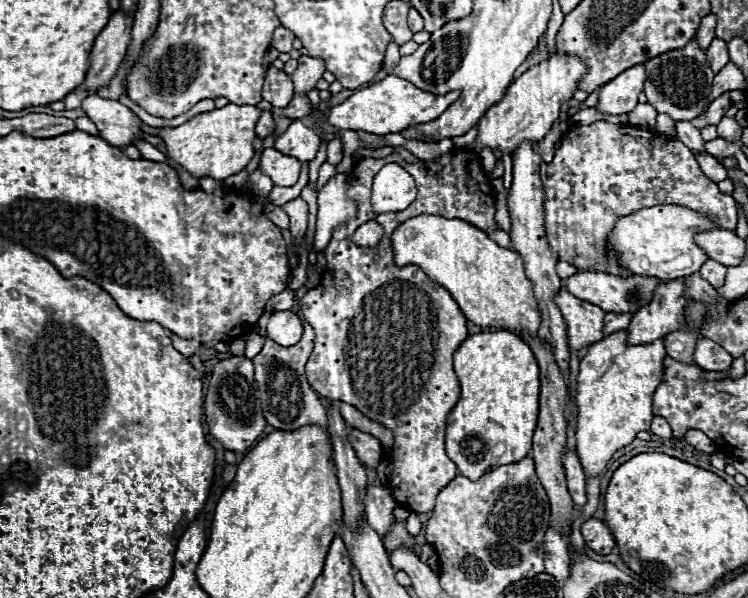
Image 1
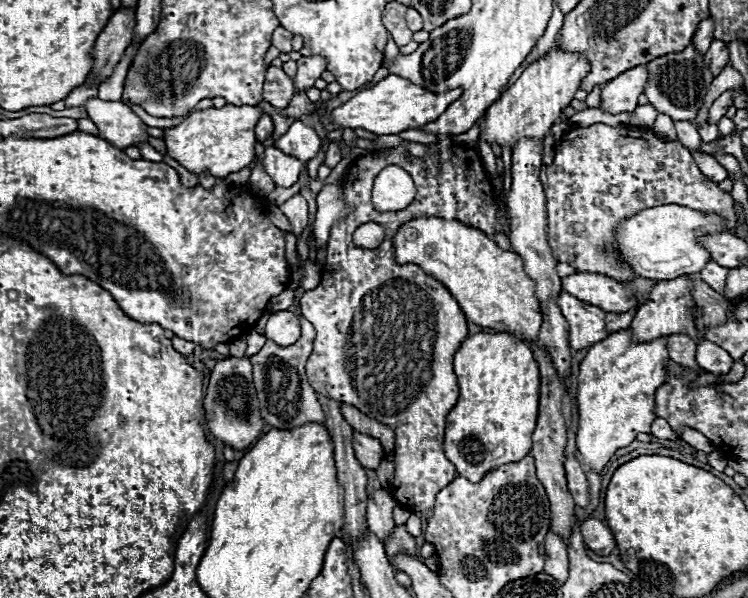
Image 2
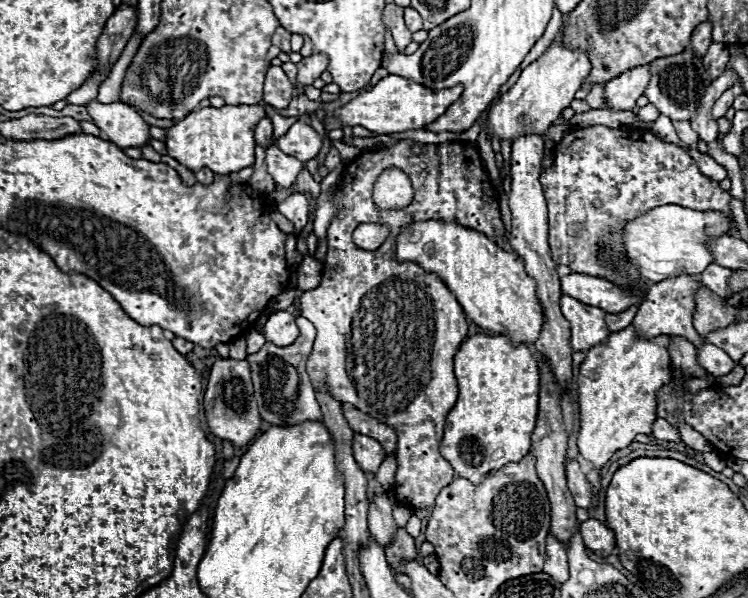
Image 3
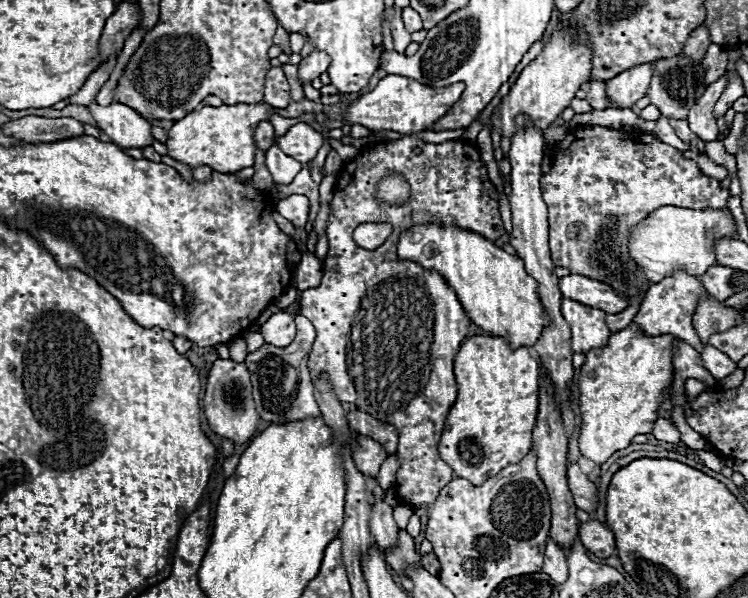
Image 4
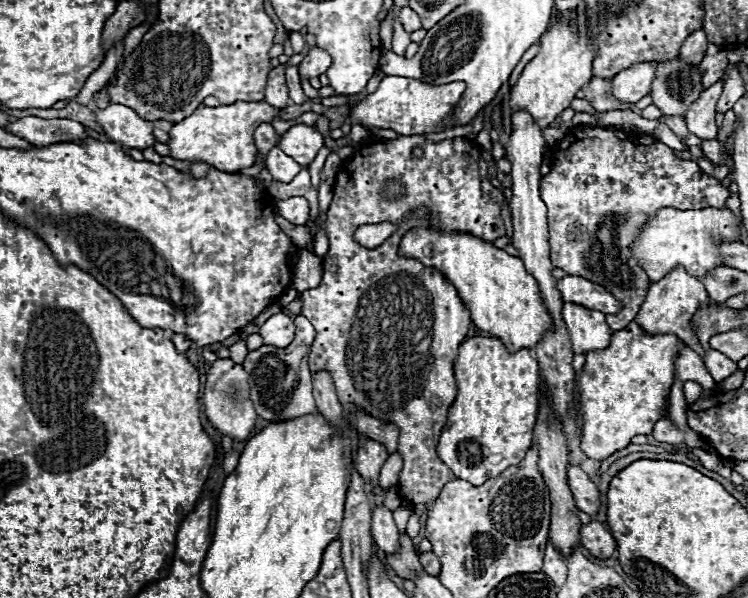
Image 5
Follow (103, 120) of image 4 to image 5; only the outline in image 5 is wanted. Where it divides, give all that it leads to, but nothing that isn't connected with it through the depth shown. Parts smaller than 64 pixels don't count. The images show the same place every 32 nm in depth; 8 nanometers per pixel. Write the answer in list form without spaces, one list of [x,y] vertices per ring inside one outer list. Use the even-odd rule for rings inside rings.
[[[92,104],[94,114],[98,116],[100,126],[104,132],[112,138],[112,142],[118,142],[128,148],[138,148],[146,150],[156,144],[154,138],[154,124],[148,120],[142,120],[124,104],[110,104],[104,110],[98,110]]]

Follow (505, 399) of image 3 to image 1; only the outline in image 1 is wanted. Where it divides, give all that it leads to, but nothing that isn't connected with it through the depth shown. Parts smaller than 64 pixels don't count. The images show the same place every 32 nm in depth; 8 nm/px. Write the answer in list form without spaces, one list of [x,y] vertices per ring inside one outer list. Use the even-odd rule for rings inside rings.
[[[500,330],[500,332],[480,332],[468,336],[454,354],[454,370],[460,380],[460,400],[448,414],[446,426],[446,454],[456,464],[458,472],[470,480],[478,480],[494,466],[520,462],[528,456],[532,448],[532,434],[538,420],[538,394],[540,394],[540,378],[538,364],[530,346],[516,334]],[[496,450],[504,450],[496,456]]]

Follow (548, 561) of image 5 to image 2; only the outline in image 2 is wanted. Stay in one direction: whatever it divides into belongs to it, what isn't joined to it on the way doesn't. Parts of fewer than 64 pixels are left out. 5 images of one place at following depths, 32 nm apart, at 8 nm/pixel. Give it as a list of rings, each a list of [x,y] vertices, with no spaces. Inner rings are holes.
[[[554,532],[546,534],[544,572],[550,574],[552,578],[556,578],[558,582],[568,580],[568,552],[566,552],[566,548],[568,548],[568,544],[564,540],[560,540],[560,536],[556,536]]]

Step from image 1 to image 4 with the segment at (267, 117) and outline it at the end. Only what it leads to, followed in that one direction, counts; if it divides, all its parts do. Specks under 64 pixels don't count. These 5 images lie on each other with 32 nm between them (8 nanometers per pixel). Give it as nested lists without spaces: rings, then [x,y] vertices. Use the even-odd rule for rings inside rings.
[[[260,122],[256,132],[254,132],[254,140],[256,140],[256,146],[262,152],[268,152],[268,148],[272,148],[276,144],[276,136],[274,136],[272,124],[270,122]]]

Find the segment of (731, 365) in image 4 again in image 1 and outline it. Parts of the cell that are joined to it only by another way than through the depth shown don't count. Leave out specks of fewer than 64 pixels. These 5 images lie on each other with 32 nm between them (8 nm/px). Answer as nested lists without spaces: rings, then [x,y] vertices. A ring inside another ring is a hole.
[[[700,338],[696,344],[696,352],[694,352],[694,360],[700,368],[704,370],[712,370],[712,372],[724,372],[730,368],[732,364],[732,356],[718,346],[716,342],[708,340],[708,338]]]

